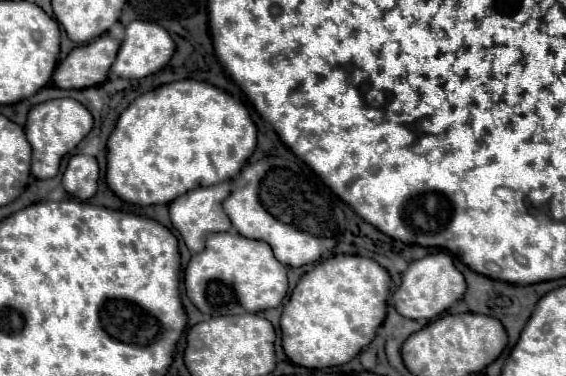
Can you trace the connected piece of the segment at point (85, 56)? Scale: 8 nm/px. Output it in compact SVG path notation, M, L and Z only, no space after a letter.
M102 35L86 45L78 45L70 55L58 63L52 83L58 89L86 89L100 85L108 79L110 65L116 59L120 41Z

